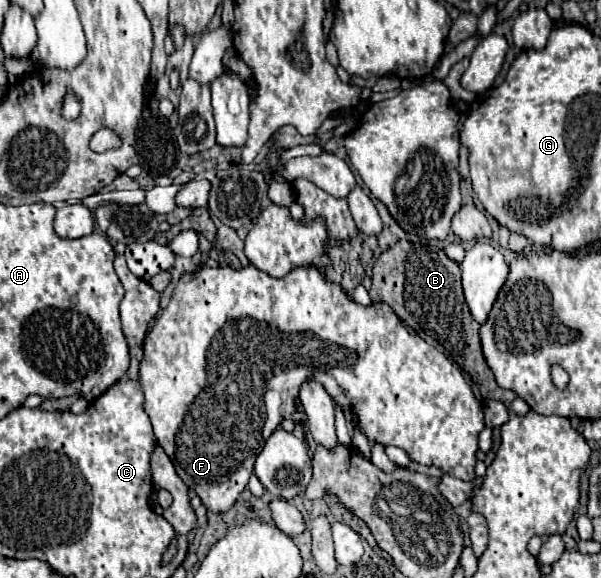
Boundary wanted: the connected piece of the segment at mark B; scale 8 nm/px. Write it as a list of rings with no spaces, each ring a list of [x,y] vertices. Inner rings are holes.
[[[399,241],[379,255],[373,265],[373,285],[369,289],[371,301],[381,301],[391,305],[391,309],[417,333],[425,333],[439,341],[449,357],[471,377],[479,387],[483,399],[495,399],[509,405],[515,393],[501,389],[483,357],[479,341],[479,323],[471,317],[463,289],[461,289],[461,269],[435,245],[421,245],[411,241]]]

